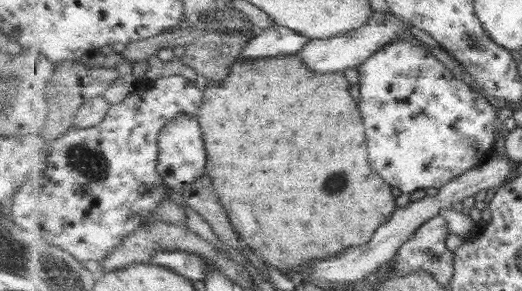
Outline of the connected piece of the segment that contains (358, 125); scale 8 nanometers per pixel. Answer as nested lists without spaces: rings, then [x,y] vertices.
[[[280,55],[278,57],[259,57],[258,59],[243,59],[242,57],[231,65],[231,72],[224,81],[209,81],[204,90],[203,110],[198,117],[203,128],[205,147],[207,148],[208,171],[214,189],[220,196],[220,201],[227,209],[232,225],[239,233],[241,241],[246,241],[255,253],[283,274],[290,271],[302,273],[309,263],[328,257],[340,256],[349,247],[366,245],[373,240],[379,227],[389,221],[398,207],[397,198],[392,195],[392,186],[379,174],[372,171],[368,163],[367,127],[359,110],[359,102],[350,95],[350,81],[344,72],[320,73],[312,71],[307,63],[297,55]]]

